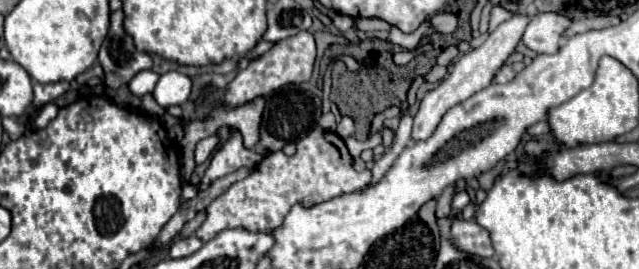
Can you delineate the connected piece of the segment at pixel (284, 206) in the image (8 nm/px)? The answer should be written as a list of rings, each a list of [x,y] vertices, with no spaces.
[[[315,129],[311,131],[311,135],[299,139],[297,153],[293,157],[287,157],[281,151],[269,153],[249,177],[233,183],[223,195],[219,195],[207,207],[207,219],[197,229],[197,237],[201,241],[209,241],[231,227],[247,227],[251,231],[273,231],[283,225],[283,219],[293,205],[303,205],[309,209],[339,195],[359,191],[369,181],[371,171],[365,169],[357,173],[353,169],[353,159],[339,135]]]

